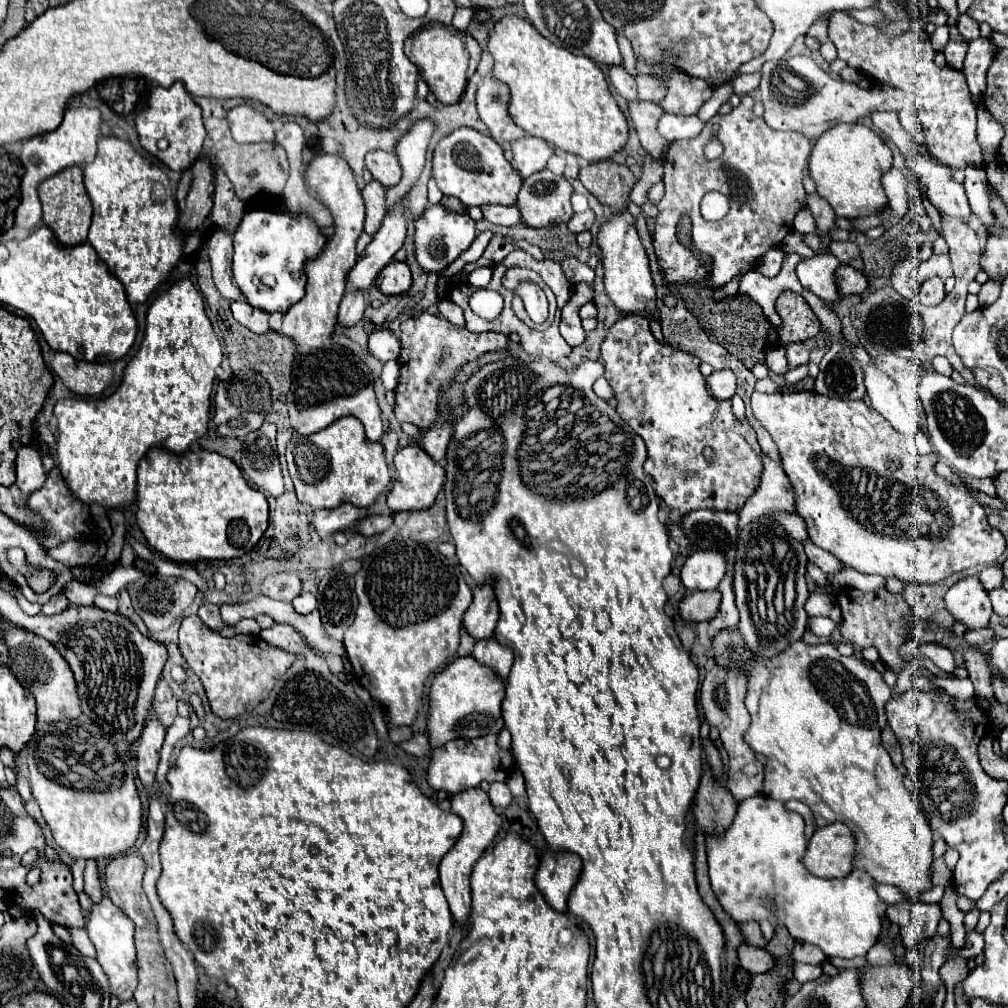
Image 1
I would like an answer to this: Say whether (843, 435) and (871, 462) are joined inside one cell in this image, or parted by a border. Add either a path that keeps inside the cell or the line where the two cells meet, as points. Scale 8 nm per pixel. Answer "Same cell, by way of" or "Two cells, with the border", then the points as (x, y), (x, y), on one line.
Same cell, by way of (854, 447)

